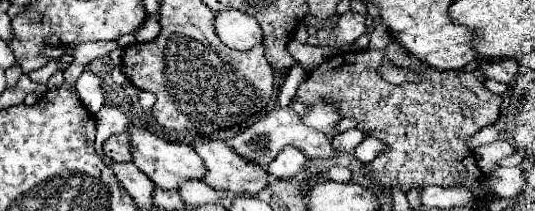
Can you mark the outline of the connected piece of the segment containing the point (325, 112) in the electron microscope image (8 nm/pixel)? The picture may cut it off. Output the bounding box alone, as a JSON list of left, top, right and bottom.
[301,100,341,136]

